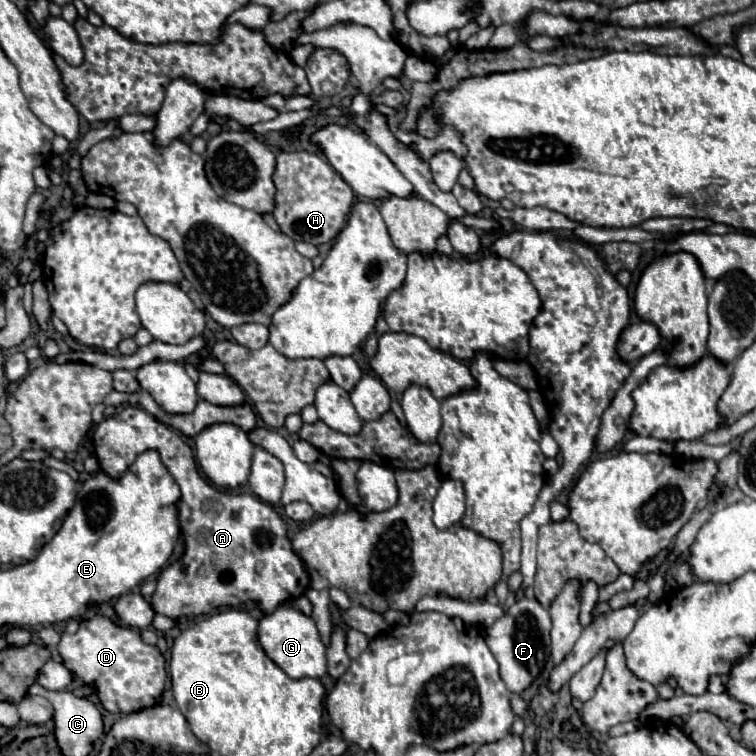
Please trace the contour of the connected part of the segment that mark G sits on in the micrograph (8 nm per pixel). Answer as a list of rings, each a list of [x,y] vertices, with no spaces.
[[[291,604],[277,608],[271,614],[265,614],[257,626],[257,640],[265,654],[291,678],[321,678],[327,674],[325,646],[317,632],[313,618],[301,614]]]

